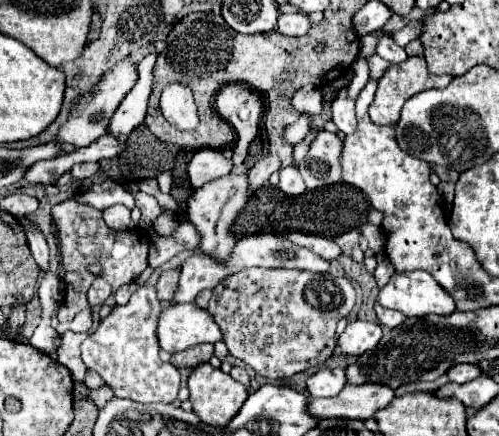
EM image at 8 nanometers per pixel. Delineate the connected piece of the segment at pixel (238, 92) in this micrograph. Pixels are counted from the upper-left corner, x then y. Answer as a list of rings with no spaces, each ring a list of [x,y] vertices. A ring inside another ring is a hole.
[[[235,83],[225,85],[217,95],[217,113],[233,125],[237,131],[237,143],[233,149],[233,163],[241,165],[248,155],[249,143],[259,131],[259,119],[263,113],[263,97],[251,87]]]

